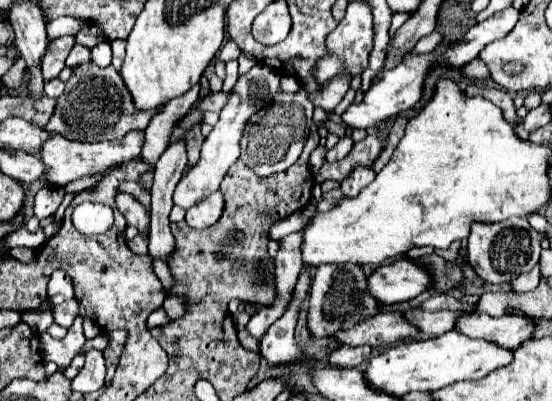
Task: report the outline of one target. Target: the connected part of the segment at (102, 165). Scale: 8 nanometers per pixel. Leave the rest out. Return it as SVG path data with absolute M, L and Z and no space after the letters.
M132 130L122 140L106 140L106 142L92 142L92 144L68 140L68 138L56 134L54 138L50 138L42 146L42 152L40 152L40 158L46 164L44 178L50 184L66 186L72 180L80 180L80 178L94 176L94 174L104 174L104 172L118 168L130 160L138 160L142 156L142 146L144 146L144 132L142 130Z

